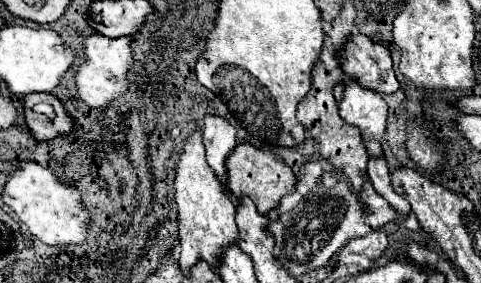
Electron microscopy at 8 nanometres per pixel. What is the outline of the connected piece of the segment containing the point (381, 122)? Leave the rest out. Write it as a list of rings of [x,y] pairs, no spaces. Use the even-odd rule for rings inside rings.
[[[346,78],[344,82],[344,94],[338,102],[340,116],[362,130],[364,142],[370,138],[382,140],[382,134],[386,130],[386,102],[380,92],[364,88],[354,78]]]

